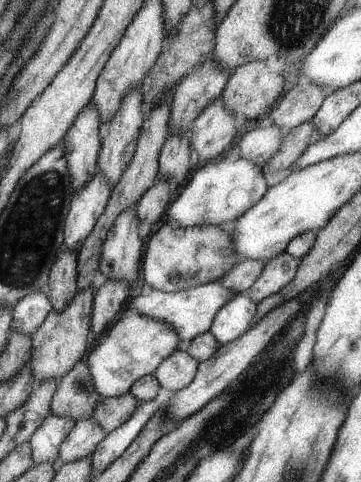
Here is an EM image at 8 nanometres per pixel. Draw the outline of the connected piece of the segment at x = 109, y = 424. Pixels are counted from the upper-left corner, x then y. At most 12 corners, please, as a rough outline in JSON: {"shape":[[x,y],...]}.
{"shape":[[131,392],[104,397],[93,420],[111,433],[132,418],[138,399]]}

